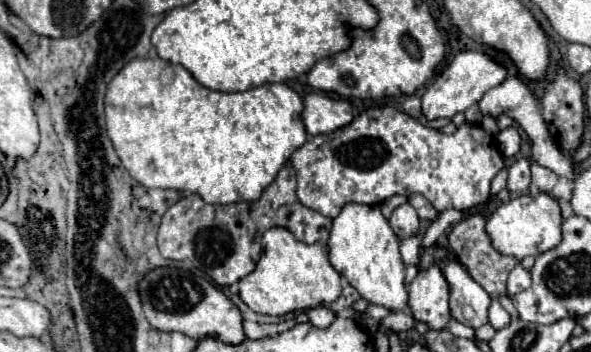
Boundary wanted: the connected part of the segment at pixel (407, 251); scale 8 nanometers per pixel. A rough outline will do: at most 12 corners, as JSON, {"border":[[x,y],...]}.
{"border":[[421,221],[419,235],[401,241],[401,259],[405,265],[419,265],[419,243],[427,221]]}

